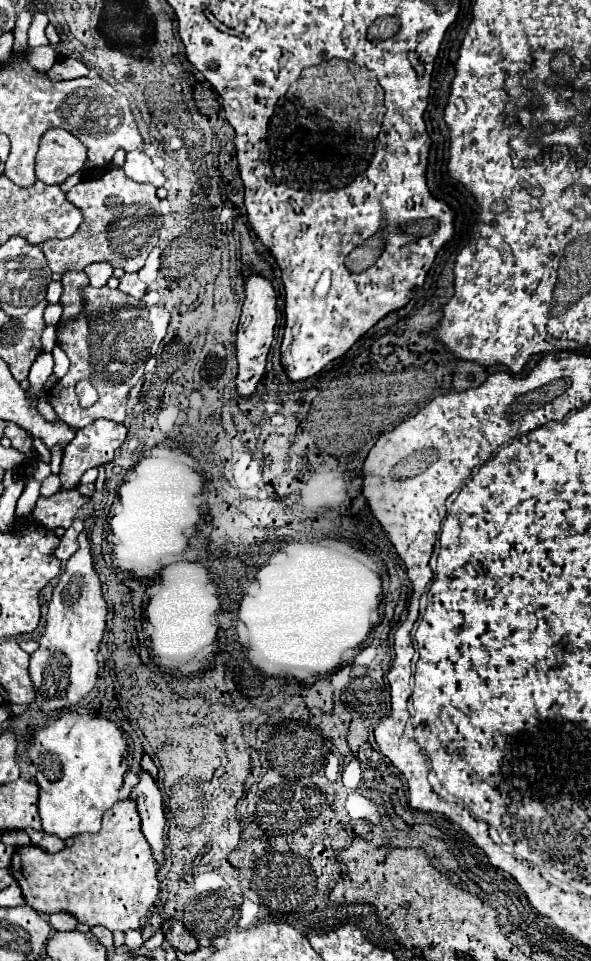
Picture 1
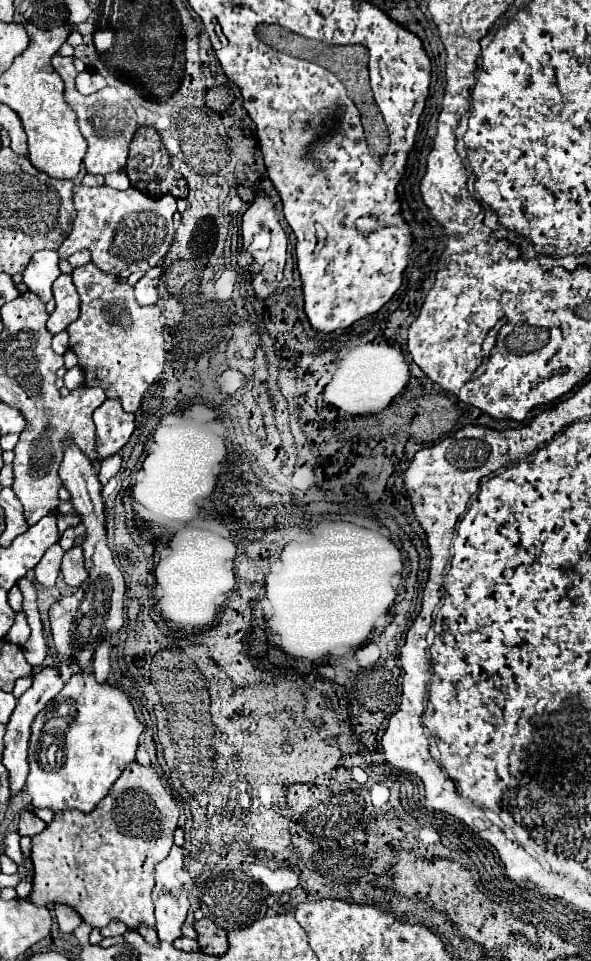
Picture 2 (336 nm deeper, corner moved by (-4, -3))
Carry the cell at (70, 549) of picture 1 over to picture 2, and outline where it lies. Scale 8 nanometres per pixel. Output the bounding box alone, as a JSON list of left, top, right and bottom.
[62,545,88,587]

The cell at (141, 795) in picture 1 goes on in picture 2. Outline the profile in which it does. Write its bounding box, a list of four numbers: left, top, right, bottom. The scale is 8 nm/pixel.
[152,845,190,943]

